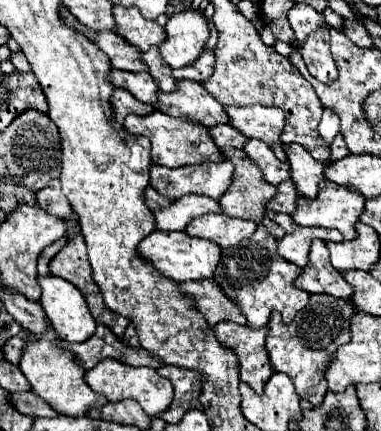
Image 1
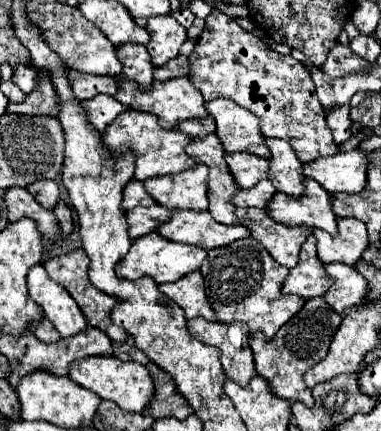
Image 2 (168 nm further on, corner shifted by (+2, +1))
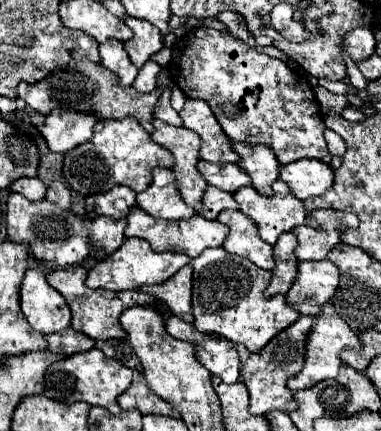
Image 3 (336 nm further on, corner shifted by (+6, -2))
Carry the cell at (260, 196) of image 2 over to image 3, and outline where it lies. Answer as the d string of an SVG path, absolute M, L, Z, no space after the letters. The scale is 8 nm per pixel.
M212 186L206 188L206 192L202 196L202 204L204 204L204 210L198 212L198 214L204 216L204 218L208 218L208 220L214 220L220 210L226 210L226 208L238 210L236 200L232 198L230 192L222 192L222 190L216 190Z

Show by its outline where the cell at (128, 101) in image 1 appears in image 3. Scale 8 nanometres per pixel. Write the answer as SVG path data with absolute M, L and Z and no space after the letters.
M26 106L24 110L16 110L14 114L20 120L32 124L52 152L68 152L80 142L88 142L96 124L96 118L92 114L74 110L56 110L56 114L44 116Z

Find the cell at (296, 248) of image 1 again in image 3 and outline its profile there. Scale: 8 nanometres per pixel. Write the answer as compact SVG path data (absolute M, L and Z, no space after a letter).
M222 210L216 220L228 226L228 234L222 244L228 254L242 256L258 268L272 270L272 246L260 240L256 234L256 224L252 224L246 214L240 214L240 210Z

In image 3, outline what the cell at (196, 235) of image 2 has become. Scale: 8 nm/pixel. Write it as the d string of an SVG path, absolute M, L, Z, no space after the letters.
M132 206L128 218L126 218L126 228L124 228L124 236L136 236L142 238L150 244L150 248L154 252L182 252L190 258L196 258L198 254L202 254L206 248L216 248L222 246L224 238L226 238L228 230L222 222L214 222L214 220L206 220L200 218L198 214L188 218L188 220L180 220L180 222L154 222L154 218L148 218L148 214L144 214L144 210L140 210L138 206Z

